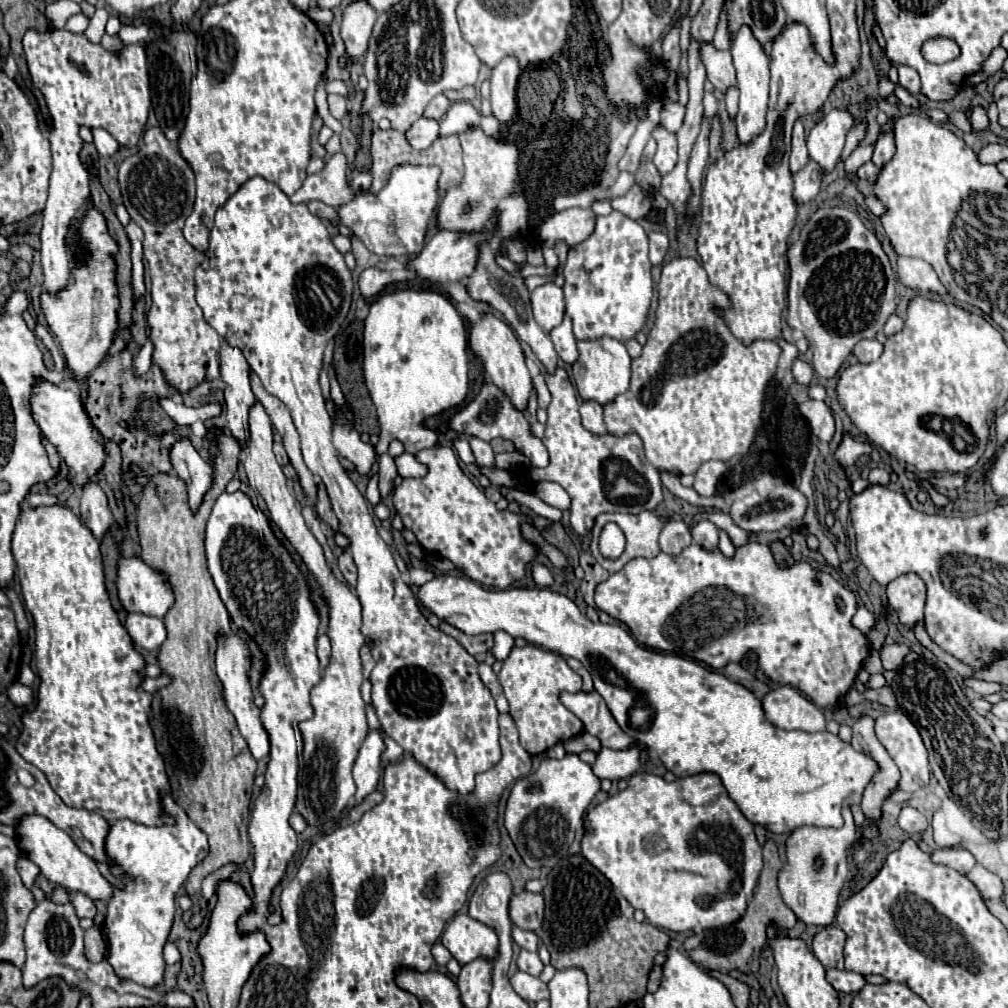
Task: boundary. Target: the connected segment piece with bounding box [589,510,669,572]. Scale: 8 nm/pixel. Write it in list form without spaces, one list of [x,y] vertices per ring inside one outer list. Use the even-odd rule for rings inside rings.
[[[653,510],[639,512],[639,514],[621,514],[621,512],[615,512],[615,514],[599,514],[595,518],[593,528],[591,528],[591,544],[589,544],[589,550],[591,550],[593,558],[605,570],[619,572],[633,558],[639,558],[639,556],[643,556],[643,558],[655,558],[659,554],[659,532],[661,532],[661,528],[667,522],[669,522],[667,516],[661,518]],[[607,522],[619,524],[619,528],[627,536],[627,548],[625,548],[625,552],[623,552],[623,556],[619,560],[607,560],[597,550],[599,532],[603,528],[603,524],[607,524]]]

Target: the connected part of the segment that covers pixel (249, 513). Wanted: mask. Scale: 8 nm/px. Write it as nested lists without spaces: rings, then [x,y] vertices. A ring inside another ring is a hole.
[[[223,492],[217,498],[205,528],[205,554],[209,574],[233,624],[247,632],[265,656],[259,692],[265,698],[261,724],[269,734],[271,752],[265,786],[255,800],[249,824],[249,838],[255,848],[255,868],[251,872],[255,888],[253,908],[239,920],[241,932],[253,932],[265,926],[271,892],[297,852],[297,834],[289,826],[289,816],[295,806],[299,758],[303,752],[299,722],[311,718],[311,688],[321,680],[315,654],[321,616],[299,564],[275,536],[269,518],[251,504],[245,492]]]

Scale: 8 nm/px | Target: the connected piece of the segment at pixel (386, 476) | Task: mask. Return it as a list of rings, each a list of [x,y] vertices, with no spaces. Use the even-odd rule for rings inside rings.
[[[381,454],[381,458],[379,458],[379,492],[381,492],[381,498],[385,498],[393,490],[395,476],[397,476],[397,468],[395,468],[393,458],[389,454]]]

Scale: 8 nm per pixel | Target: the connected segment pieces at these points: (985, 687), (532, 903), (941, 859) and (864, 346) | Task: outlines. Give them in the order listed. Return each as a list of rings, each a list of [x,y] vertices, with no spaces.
[[[967,680],[967,686],[971,686],[975,692],[979,694],[993,694],[999,692],[1001,686],[999,684],[991,684],[991,682],[981,682],[981,680]]]
[[[527,890],[513,894],[509,902],[509,916],[515,926],[537,932],[543,924],[543,894]]]
[[[945,848],[945,850],[935,850],[931,854],[931,860],[935,860],[935,864],[943,864],[949,866],[961,874],[969,874],[969,870],[975,866],[975,858],[969,850],[965,848]]]
[[[875,338],[861,340],[853,350],[853,354],[857,354],[859,362],[873,362],[873,360],[877,360],[881,356],[881,352],[883,352],[883,344],[877,342]]]

